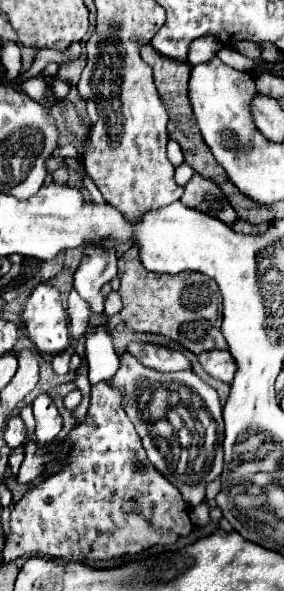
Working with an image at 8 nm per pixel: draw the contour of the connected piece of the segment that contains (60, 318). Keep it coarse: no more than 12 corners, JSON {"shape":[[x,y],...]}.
{"shape":[[39,283],[25,305],[29,339],[41,353],[69,347],[63,299]]}

